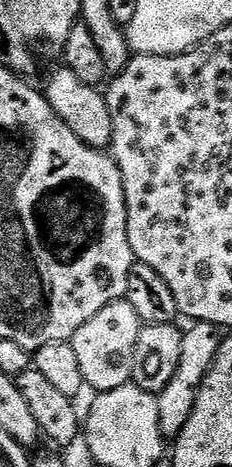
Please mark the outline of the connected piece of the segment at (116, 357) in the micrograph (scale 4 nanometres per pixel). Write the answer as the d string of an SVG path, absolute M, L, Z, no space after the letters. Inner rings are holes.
M119 301L100 309L88 325L80 325L72 340L76 349L76 358L80 360L80 373L84 373L86 387L95 392L111 391L120 385L131 382L134 374L136 341L140 337L144 324L136 309L125 301Z

